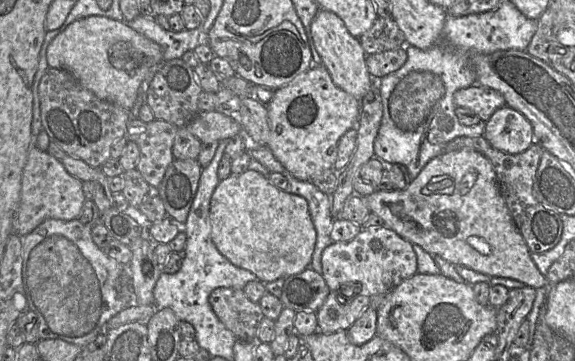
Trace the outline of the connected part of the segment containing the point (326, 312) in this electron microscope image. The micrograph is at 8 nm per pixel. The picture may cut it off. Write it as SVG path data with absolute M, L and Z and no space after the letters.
M330 293L317 310L318 331L323 334L348 330L361 313L369 306L371 297L357 295L345 298L338 293Z

